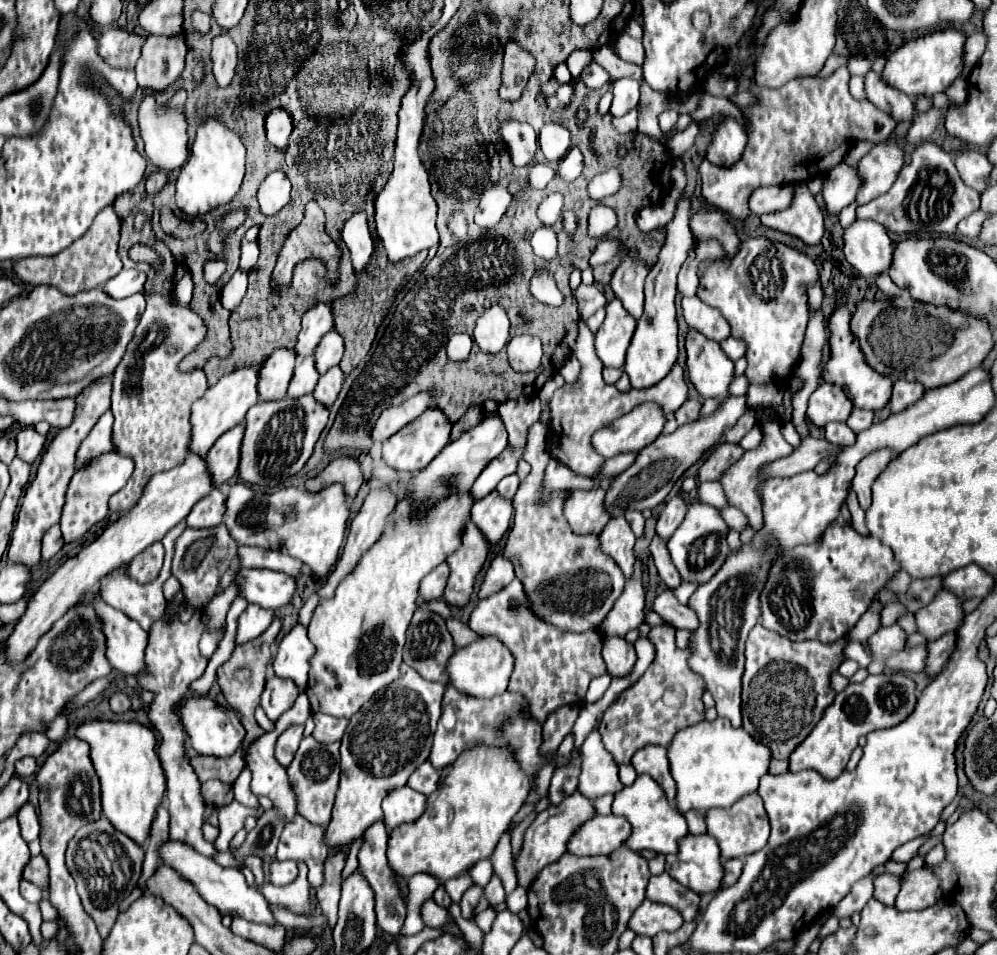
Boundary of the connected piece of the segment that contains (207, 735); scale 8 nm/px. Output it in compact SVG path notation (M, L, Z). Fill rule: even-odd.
M192 695L186 697L180 703L180 725L184 727L184 733L190 739L190 745L194 747L196 753L200 755L214 755L214 757L228 757L232 755L232 751L236 751L246 735L238 715L234 713L234 709L230 707L220 707L216 701L208 699L208 697L200 697L200 695Z

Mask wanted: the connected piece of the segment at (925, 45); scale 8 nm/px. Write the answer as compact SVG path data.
M946 27L940 31L932 31L928 35L916 37L912 41L906 41L902 47L898 47L884 67L884 81L900 91L904 91L910 97L916 95L936 95L944 93L954 79L964 69L964 45L966 45L966 33L956 27Z

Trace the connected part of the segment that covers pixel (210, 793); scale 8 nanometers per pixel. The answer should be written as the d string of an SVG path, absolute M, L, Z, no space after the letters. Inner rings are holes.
M216 781L202 785L202 793L204 793L204 799L208 803L218 803L218 805L230 803L234 799L232 787L224 787L222 783L216 783Z

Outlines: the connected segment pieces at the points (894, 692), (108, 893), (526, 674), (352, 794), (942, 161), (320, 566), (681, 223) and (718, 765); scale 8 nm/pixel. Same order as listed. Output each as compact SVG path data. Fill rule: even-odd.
M904 673L870 675L860 685L848 685L836 695L832 707L828 707L828 713L824 713L824 719L820 719L812 735L808 735L808 739L804 739L804 743L800 743L800 747L796 747L796 751L790 755L788 771L798 773L812 769L828 781L836 779L846 769L850 753L862 735L868 735L876 729L894 727L912 713L912 707L916 705L914 689L914 681Z
M106 817L88 823L72 837L66 851L66 865L76 881L76 891L82 899L84 911L94 919L102 939L106 939L108 931L112 929L112 923L116 923L116 917L120 913L118 901L122 901L138 883L142 875L142 861L144 861L142 845L114 829L114 825Z
M514 579L498 593L480 599L468 625L478 635L492 633L510 647L516 657L516 667L510 677L508 691L522 693L528 713L536 723L544 725L548 715L564 705L582 703L590 681L606 673L606 663L602 659L602 635L594 629L586 633L560 631L556 625L538 617L532 611L520 579Z
M400 667L400 679L380 689L356 715L352 715L348 731L344 733L340 747L340 789L336 793L336 803L332 811L332 821L326 827L326 843L330 851L350 845L358 839L372 823L382 819L382 799L398 787L404 787L410 775L428 759L432 747L432 735L436 731L436 721L440 717L440 701L444 695L444 685L438 681L426 681L412 667Z
M920 143L910 163L902 167L892 189L866 205L858 207L858 219L874 219L894 233L914 233L914 235L932 235L946 233L952 235L956 225L974 213L980 207L980 195L972 191L960 179L952 157L938 147L936 143Z
M244 483L230 487L226 499L226 527L238 545L252 545L282 551L300 559L318 577L326 577L338 561L340 547L350 517L348 497L340 483L334 483L318 493L288 487L272 495L252 491Z
M684 193L678 203L676 217L666 225L668 231L666 231L666 243L660 251L660 261L652 267L652 271L646 277L644 315L640 317L640 321L636 325L632 343L626 353L626 365L624 365L624 371L628 373L630 383L636 389L656 385L660 379L664 379L670 373L670 369L678 357L678 323L676 323L676 309L674 309L676 275L688 257L690 247L694 245L694 237L688 229L688 211L690 211L690 203Z
M728 719L702 721L692 727L680 729L670 745L668 763L672 779L676 781L676 803L680 813L690 809L708 811L712 807L730 807L740 797L758 789L758 781L768 771L768 747L756 743L742 727L734 729Z

